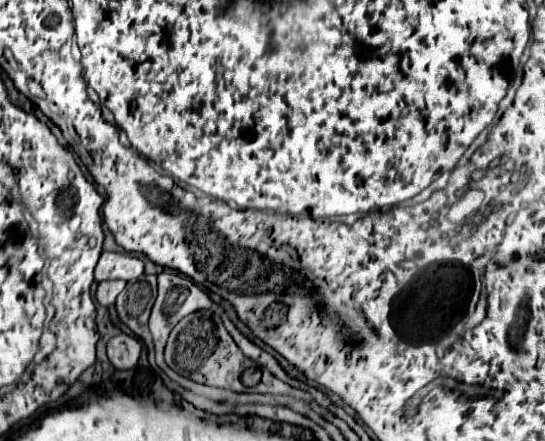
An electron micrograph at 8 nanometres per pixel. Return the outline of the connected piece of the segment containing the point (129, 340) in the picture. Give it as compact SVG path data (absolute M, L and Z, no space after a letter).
M112 337L106 343L106 355L116 369L132 369L138 365L142 345L134 337Z

